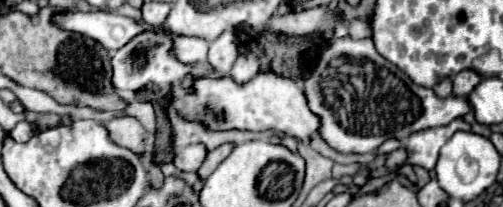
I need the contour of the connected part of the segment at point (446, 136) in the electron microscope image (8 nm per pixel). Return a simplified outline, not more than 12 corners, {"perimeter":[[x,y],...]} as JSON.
{"perimeter":[[464,119],[412,133],[408,163],[432,171],[438,153],[456,131],[470,131]]}

